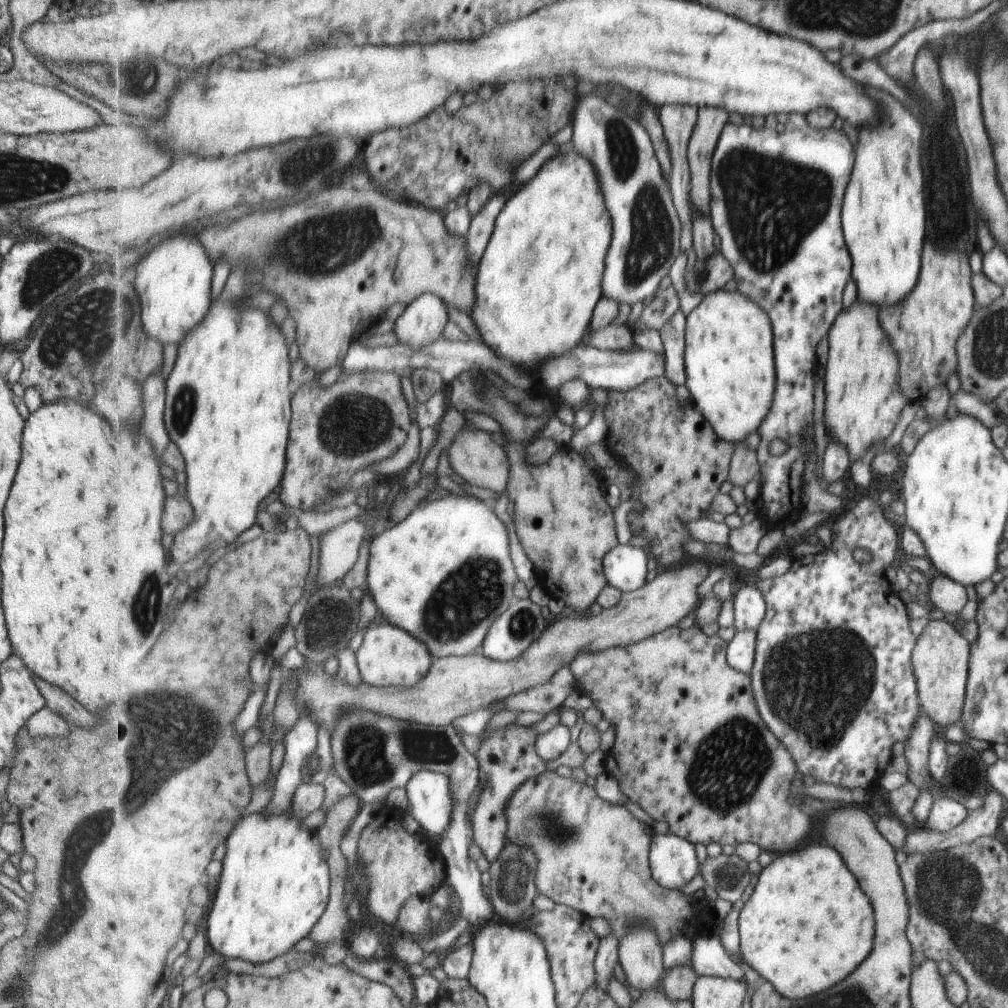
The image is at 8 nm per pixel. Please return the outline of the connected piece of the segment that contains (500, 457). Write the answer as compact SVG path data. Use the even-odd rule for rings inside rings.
M470 426L462 428L453 440L448 454L453 470L466 482L480 488L490 488L497 493L508 490L511 479L511 460L506 448L494 440L491 432Z

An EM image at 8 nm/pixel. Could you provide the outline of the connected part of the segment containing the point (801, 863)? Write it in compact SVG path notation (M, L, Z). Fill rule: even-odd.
M806 844L806 846L802 845L800 848L774 855L773 862L762 870L753 895L745 903L739 918L739 924L741 936L740 952L743 958L768 982L775 984L780 994L794 1000L813 996L818 994L818 992L824 992L824 990L832 988L834 984L838 984L838 980L842 980L844 976L854 973L859 968L860 964L866 960L866 957L870 956L874 946L875 916L871 900L860 888L854 875L848 870L840 853L834 847L822 846L822 844Z

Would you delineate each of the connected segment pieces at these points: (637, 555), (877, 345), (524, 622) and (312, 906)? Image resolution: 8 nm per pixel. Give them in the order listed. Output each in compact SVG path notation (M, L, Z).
M632 544L614 547L605 558L605 573L609 584L623 593L642 588L648 580L648 570L654 561L644 547Z
M855 300L852 306L841 310L830 327L829 351L825 362L825 411L826 435L841 442L848 450L852 462L862 458L874 443L884 441L894 430L902 408L911 400L902 392L899 385L899 358L889 341L879 319L879 308Z
M516 599L495 622L483 645L483 652L497 661L520 658L548 626L542 607L531 599Z
M264 808L259 813L252 813L240 820L240 823L232 831L232 834L227 840L227 853L223 860L223 871L221 880L219 881L219 889L216 893L216 900L209 913L207 920L207 932L211 946L220 954L227 958L242 958L257 965L261 962L270 962L276 956L282 956L286 952L290 952L302 938L309 937L313 933L314 926L322 920L322 916L326 914L328 906L330 906L330 894L332 894L332 864L324 854L325 847L322 842L318 840L318 835L312 834L312 829L308 830L304 825L302 819L298 818L292 809L285 813L272 811L269 813Z

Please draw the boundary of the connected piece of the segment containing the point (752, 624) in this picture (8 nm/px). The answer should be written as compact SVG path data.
M748 583L735 594L734 608L737 631L758 631L766 618L768 603L765 594L756 585Z

